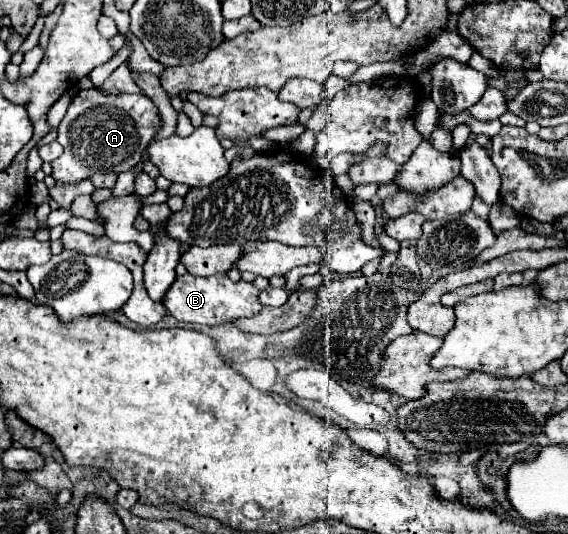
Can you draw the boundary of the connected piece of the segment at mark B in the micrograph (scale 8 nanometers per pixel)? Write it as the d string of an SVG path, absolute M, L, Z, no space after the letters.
M185 274L177 278L169 292L165 294L163 306L171 316L175 316L181 322L195 322L195 324L209 324L217 326L223 322L235 322L237 318L249 318L259 314L261 302L259 302L259 290L255 284L249 282L233 282L227 276L213 274L207 278L195 278L191 274Z

